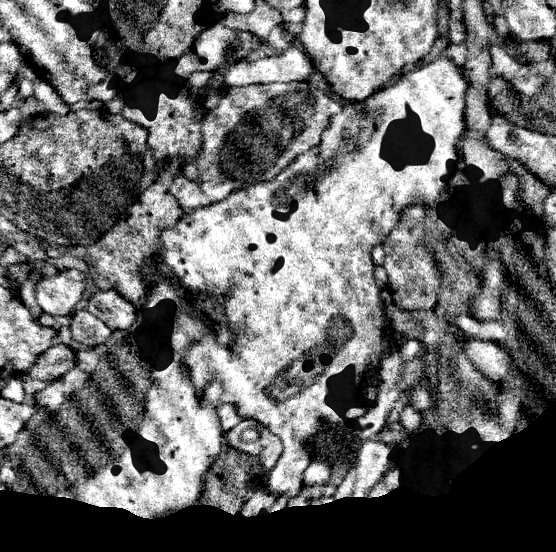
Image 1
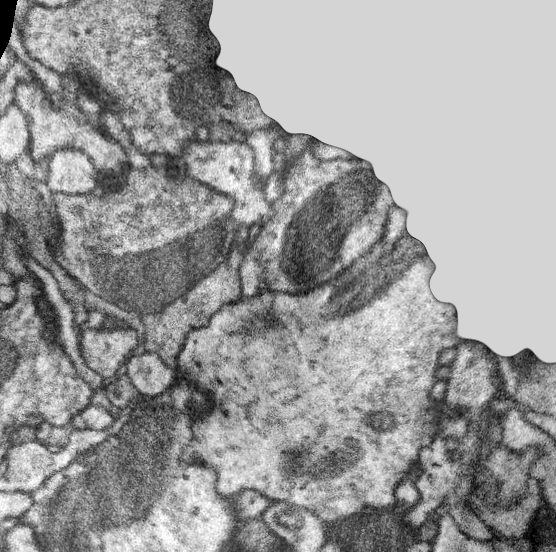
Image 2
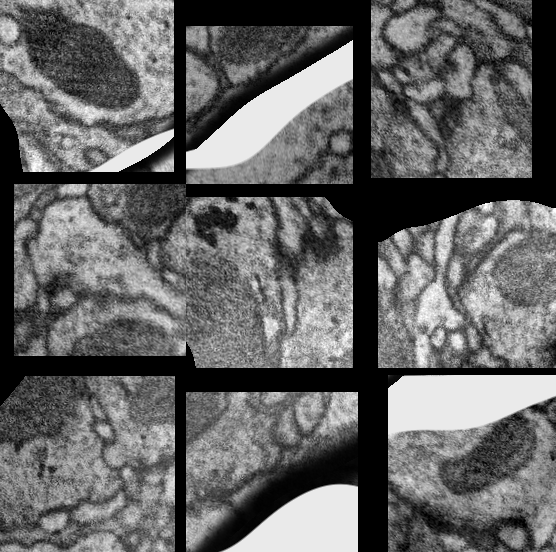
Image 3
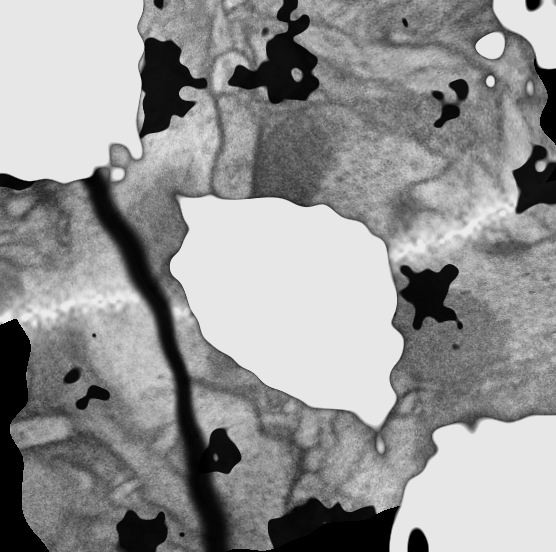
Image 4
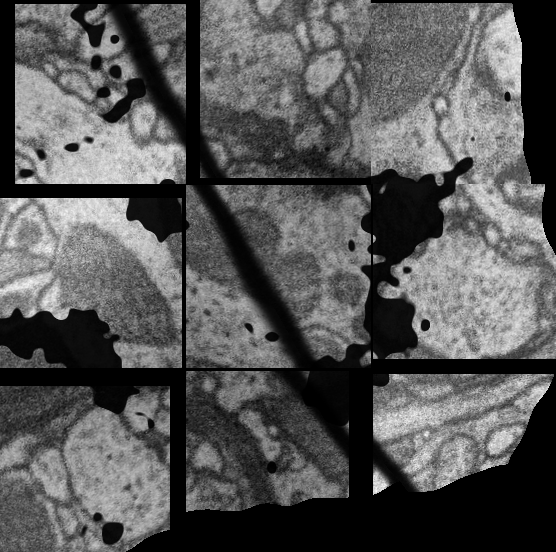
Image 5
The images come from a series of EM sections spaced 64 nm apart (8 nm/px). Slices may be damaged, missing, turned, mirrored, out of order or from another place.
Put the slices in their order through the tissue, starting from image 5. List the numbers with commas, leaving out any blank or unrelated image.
5, 4, 2, 1, 3

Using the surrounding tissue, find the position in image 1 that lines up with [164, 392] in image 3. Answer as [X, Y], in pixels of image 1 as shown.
[137, 14]

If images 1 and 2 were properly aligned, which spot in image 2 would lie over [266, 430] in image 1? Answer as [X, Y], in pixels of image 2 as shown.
[304, 513]

